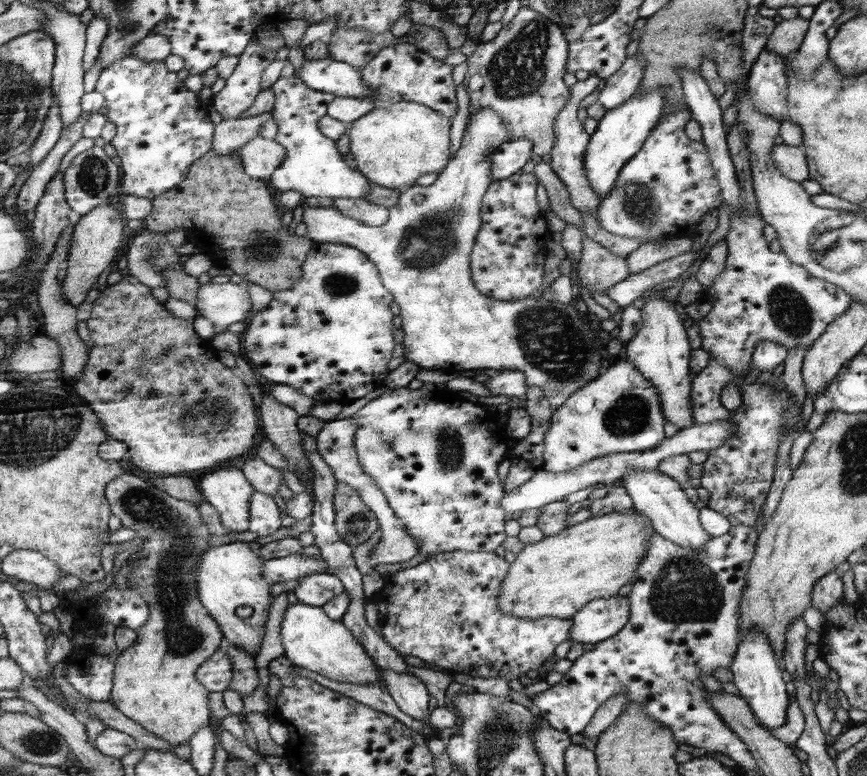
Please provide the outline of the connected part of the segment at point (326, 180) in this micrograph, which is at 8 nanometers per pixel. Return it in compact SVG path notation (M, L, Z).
M296 74L290 77L279 76L271 89L276 97L271 111L278 125L274 140L284 146L286 158L278 171L270 177L270 184L281 192L291 190L302 193L305 198L364 199L371 183L361 172L346 164L336 141L327 138L318 126L318 121L328 114L328 106L336 96L306 86Z

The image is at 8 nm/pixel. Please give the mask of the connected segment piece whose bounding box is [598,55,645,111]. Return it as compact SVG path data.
M638 55L630 57L620 70L605 79L605 86L598 94L598 102L605 110L620 106L626 99L639 92L643 79L645 62Z

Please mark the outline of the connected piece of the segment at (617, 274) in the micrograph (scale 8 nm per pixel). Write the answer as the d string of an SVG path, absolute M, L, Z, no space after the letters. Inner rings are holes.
M583 232L582 255L578 263L576 275L584 289L588 292L604 292L628 278L627 262L623 257L616 257L600 243L586 237Z

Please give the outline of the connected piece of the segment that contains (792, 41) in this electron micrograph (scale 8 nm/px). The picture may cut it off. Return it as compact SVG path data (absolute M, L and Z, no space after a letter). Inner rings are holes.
M798 16L782 19L768 37L766 49L778 53L782 58L796 53L809 30L809 20Z

